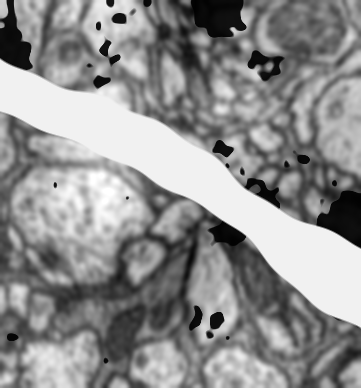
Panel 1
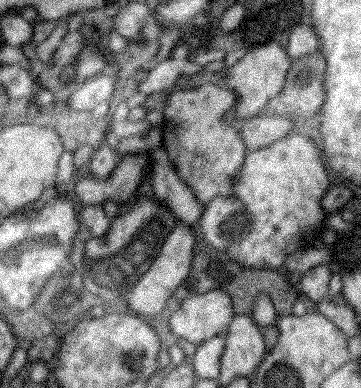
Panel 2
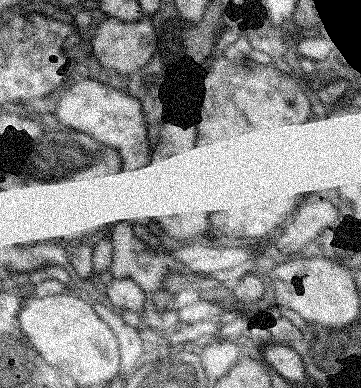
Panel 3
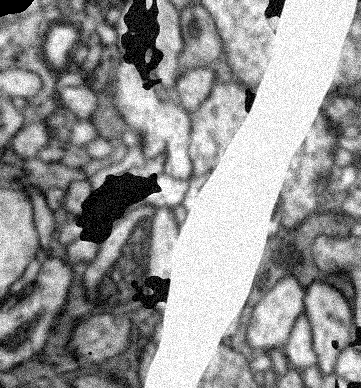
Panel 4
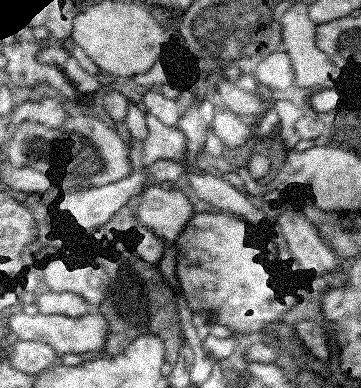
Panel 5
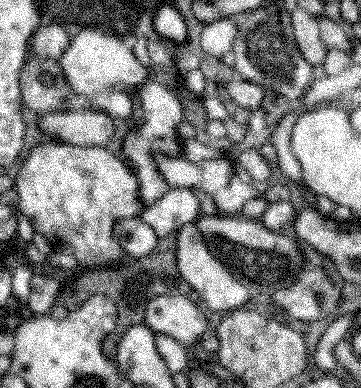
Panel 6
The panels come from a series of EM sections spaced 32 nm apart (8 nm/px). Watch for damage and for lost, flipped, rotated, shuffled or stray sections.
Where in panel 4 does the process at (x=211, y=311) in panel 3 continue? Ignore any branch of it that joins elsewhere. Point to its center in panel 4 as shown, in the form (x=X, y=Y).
(x=85, y=134)

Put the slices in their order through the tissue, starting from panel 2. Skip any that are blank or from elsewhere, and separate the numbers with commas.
2, 4, 6, 1, 3, 5

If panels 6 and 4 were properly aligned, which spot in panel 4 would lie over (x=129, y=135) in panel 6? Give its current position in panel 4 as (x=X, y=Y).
(x=176, y=110)

